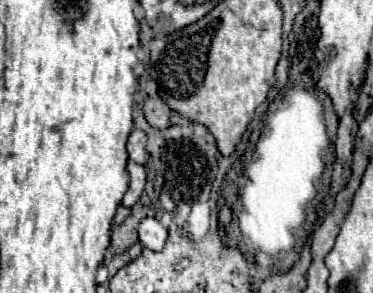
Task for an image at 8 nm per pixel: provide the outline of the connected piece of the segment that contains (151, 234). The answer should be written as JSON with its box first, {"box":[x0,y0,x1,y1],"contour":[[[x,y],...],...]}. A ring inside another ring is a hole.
{"box":[139,218,167,252],"contour":[[[155,218],[141,220],[141,224],[139,224],[139,242],[145,248],[149,248],[153,252],[159,252],[159,250],[163,250],[165,240],[167,240],[167,228],[163,228],[159,220],[155,220]]]}

